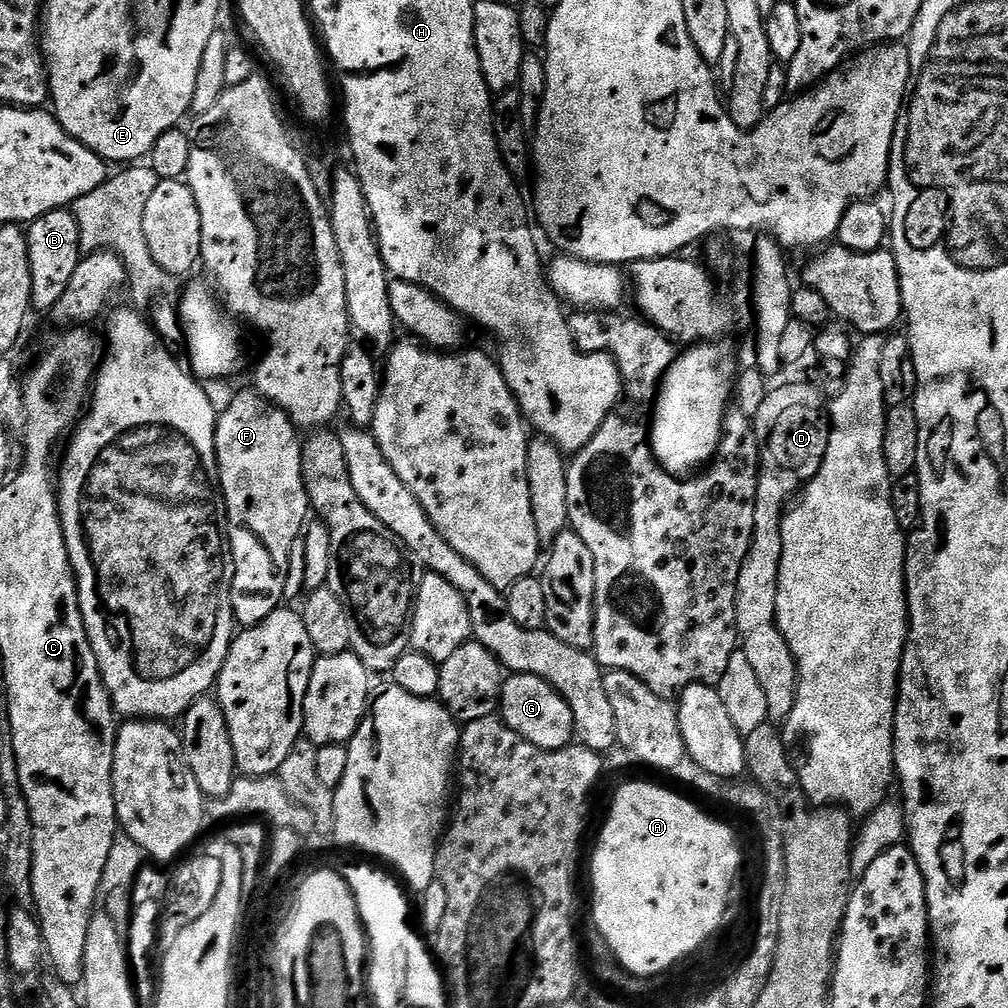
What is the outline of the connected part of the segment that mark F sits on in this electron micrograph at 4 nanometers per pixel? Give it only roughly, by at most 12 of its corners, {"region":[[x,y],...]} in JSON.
{"region":[[255,390],[216,422],[230,607],[281,607],[310,516],[302,440]]}

